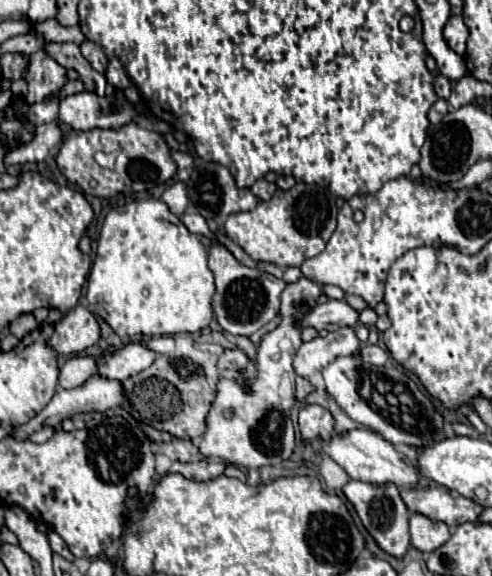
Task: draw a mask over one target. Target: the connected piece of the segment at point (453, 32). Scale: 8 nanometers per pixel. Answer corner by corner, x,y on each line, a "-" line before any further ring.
451,17
445,25
445,31
443,31
443,37
447,41
447,45
459,53
459,55
465,55
465,45
467,45
467,37
469,37
469,29
467,25
463,23
463,17

